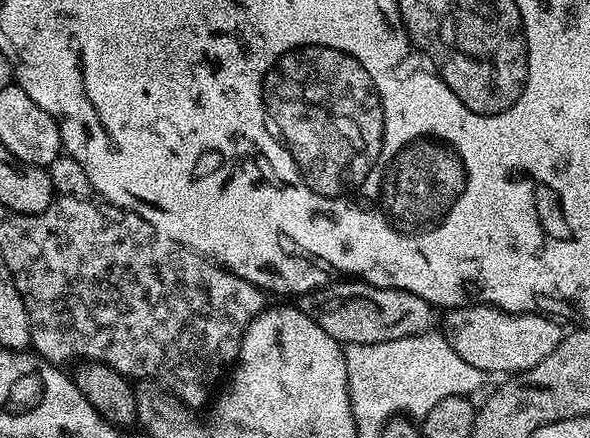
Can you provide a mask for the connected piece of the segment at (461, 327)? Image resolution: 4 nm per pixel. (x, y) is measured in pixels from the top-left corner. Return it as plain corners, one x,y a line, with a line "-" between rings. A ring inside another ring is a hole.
475,304
451,309
446,318
444,336
456,348
456,353
468,360
472,368
480,368
483,375
513,376
531,370
540,360
556,352
564,330
553,317
544,314
509,314
494,306

